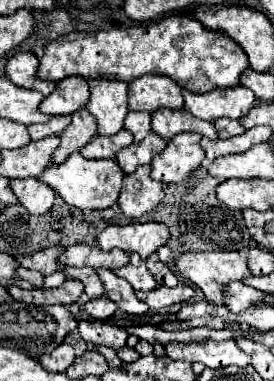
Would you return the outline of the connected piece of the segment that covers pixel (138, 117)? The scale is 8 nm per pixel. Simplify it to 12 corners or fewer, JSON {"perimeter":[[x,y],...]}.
{"perimeter":[[129,111],[125,129],[133,133],[135,143],[151,131],[147,111]]}

